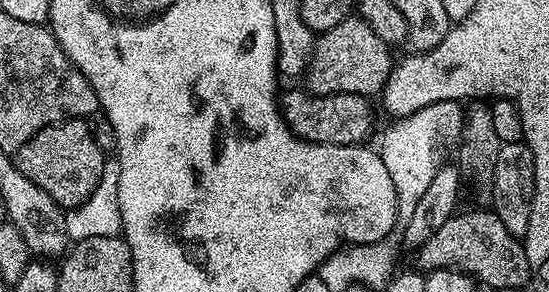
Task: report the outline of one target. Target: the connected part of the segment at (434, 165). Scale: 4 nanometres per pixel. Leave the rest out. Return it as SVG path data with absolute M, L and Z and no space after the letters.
M457 101L433 103L413 115L392 120L391 126L384 131L383 146L378 146L377 152L389 171L389 179L393 179L393 191L397 191L400 222L405 223L409 215L413 215L421 195L425 195L441 164L439 144L443 137L450 135L454 125L456 128L457 119L462 118L464 112L464 106Z

